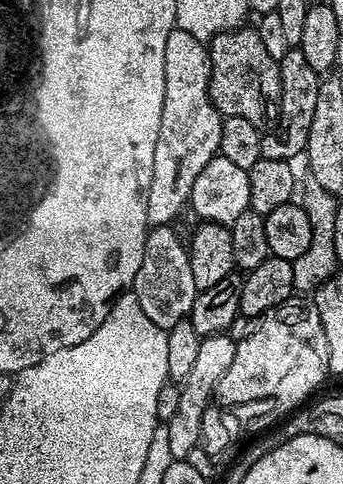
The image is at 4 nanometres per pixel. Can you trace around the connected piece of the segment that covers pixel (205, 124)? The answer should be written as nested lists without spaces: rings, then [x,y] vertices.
[[[175,28],[164,46],[164,111],[160,115],[160,135],[156,139],[156,159],[152,159],[152,187],[148,187],[147,226],[170,225],[190,204],[192,183],[210,160],[219,156],[222,114],[210,98],[210,50],[207,42]]]

